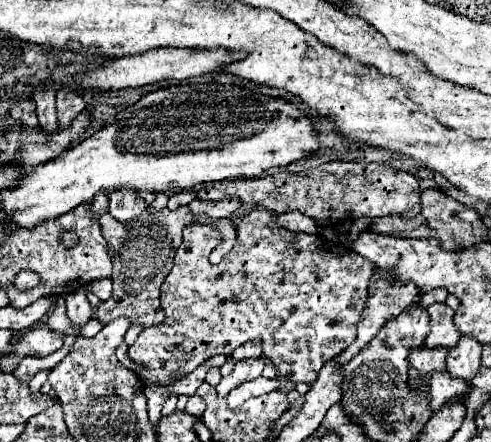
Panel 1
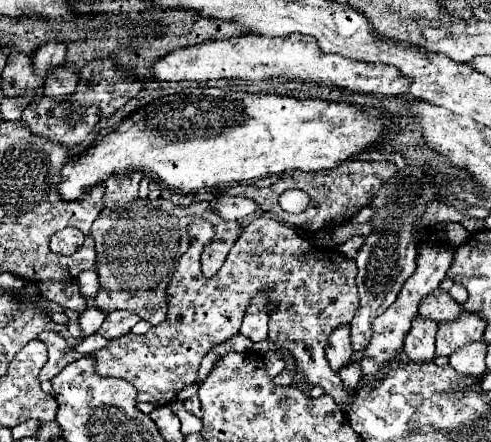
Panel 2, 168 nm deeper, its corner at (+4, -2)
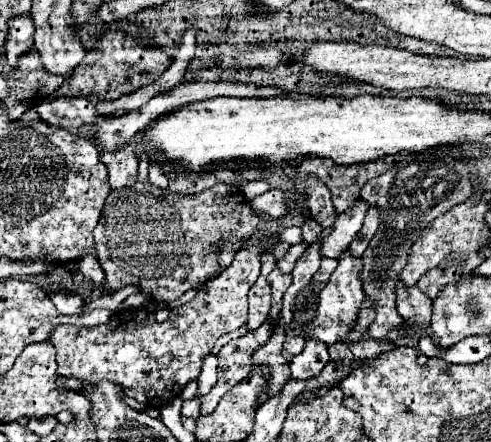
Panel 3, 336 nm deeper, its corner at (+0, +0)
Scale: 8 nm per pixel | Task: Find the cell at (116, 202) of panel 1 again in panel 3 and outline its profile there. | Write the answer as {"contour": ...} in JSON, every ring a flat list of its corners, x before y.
{"contour":[[125,144,117,150,103,150,99,158,109,172,111,188,121,188,135,184,137,180,137,150,135,144]]}

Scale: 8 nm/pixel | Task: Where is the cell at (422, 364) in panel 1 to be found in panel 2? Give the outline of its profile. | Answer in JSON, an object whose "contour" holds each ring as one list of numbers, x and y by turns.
{"contour":[[417,316,413,320,413,328,405,338,403,352,411,362,433,362,435,354,435,336,437,336,437,322,423,320]]}

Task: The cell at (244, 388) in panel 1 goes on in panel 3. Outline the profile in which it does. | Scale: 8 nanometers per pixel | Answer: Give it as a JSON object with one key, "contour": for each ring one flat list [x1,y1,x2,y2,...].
{"contour":[[305,340,305,348,301,354,293,356,289,366,291,366,291,376,299,378,299,380,307,380,317,376,323,366,329,362,329,352,327,352,327,344,319,342,319,340]]}

